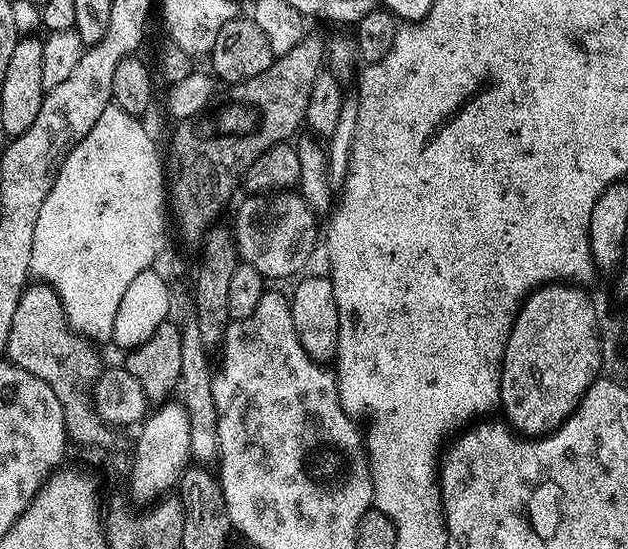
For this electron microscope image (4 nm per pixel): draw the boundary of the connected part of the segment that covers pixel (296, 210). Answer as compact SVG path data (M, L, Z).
M293 190L276 191L273 193L254 193L238 207L232 222L234 243L238 246L238 257L243 263L251 263L260 272L263 280L286 279L289 275L297 276L302 266L310 259L314 251L314 242L320 239L320 223L316 220L316 213L307 205L301 194Z

